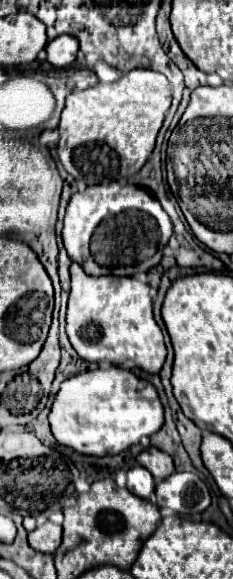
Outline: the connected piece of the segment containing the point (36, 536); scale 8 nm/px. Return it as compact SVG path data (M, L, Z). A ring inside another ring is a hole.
M49 522L43 524L39 528L35 528L33 532L29 532L27 542L33 550L41 552L41 554L53 554L57 550L57 546L61 544L61 526Z

